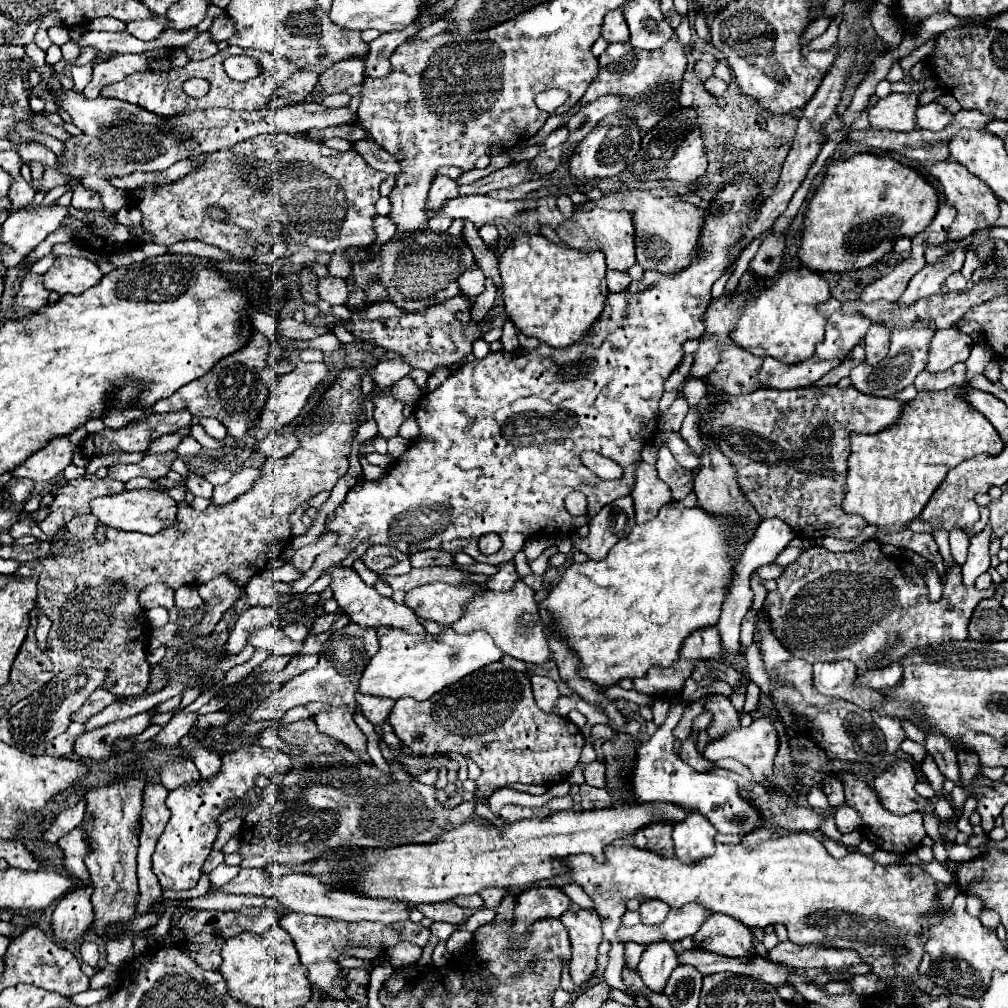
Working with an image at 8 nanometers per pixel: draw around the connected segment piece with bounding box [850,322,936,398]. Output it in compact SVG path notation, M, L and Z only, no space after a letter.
M928 322L912 324L912 328L894 328L888 356L876 366L868 366L864 362L854 366L850 372L852 386L856 386L862 394L868 394L868 396L890 396L892 398L896 392L912 384L914 378L926 368L928 348L930 348L930 340L934 334L936 334L936 328L932 328L932 324Z

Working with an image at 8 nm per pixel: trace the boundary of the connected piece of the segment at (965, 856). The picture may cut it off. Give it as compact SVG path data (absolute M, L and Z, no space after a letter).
M954 844L953 846L947 847L946 850L950 860L957 863L968 861L980 855L978 848L973 848L972 850L966 844Z

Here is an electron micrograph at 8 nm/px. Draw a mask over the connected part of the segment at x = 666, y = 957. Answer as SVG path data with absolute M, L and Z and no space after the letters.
M656 942L644 950L640 958L638 974L648 990L664 992L668 976L676 966L678 966L678 960L672 946L668 942Z

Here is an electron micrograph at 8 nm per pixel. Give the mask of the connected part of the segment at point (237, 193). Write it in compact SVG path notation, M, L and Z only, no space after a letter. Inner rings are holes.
M262 134L254 140L238 142L232 148L214 154L200 154L192 160L202 160L204 166L170 186L148 188L136 196L136 206L142 212L142 228L154 236L156 244L170 246L180 240L202 240L230 252L238 260L246 260L254 256L256 244L272 242L268 236L268 224L280 220L288 228L288 240L284 242L290 252L296 252L300 246L326 250L332 254L332 262L328 266L330 274L338 278L348 278L352 260L346 256L346 250L368 248L376 238L372 226L372 220L376 216L374 204L380 198L378 188L388 176L370 168L356 150L336 152L324 146L324 142L312 140L310 136L292 138L288 134ZM212 204L218 204L226 210L226 222L216 222L206 216L206 208Z

